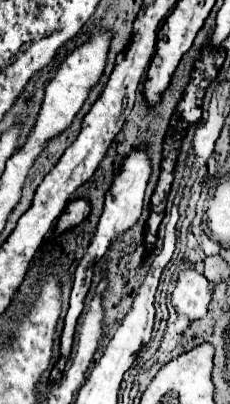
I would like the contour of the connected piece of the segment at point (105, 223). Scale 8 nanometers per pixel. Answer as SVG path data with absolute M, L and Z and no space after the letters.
M138 147L134 153L130 153L118 173L118 177L114 179L110 191L106 193L106 207L104 207L104 213L100 217L100 223L98 223L98 229L90 241L90 247L86 251L86 255L82 257L78 269L76 269L76 275L74 275L74 285L72 285L72 295L70 295L70 307L68 307L68 313L66 313L66 319L64 319L64 329L62 329L62 337L60 337L60 357L58 357L58 363L56 367L64 367L66 365L66 359L70 357L70 351L72 351L72 343L74 343L74 331L76 331L76 323L78 323L78 317L84 309L84 299L88 295L88 289L92 285L92 277L94 277L94 265L100 263L110 245L116 241L118 235L126 235L140 219L142 215L142 203L144 203L144 189L146 189L146 183L150 179L150 159L144 151L144 147Z

